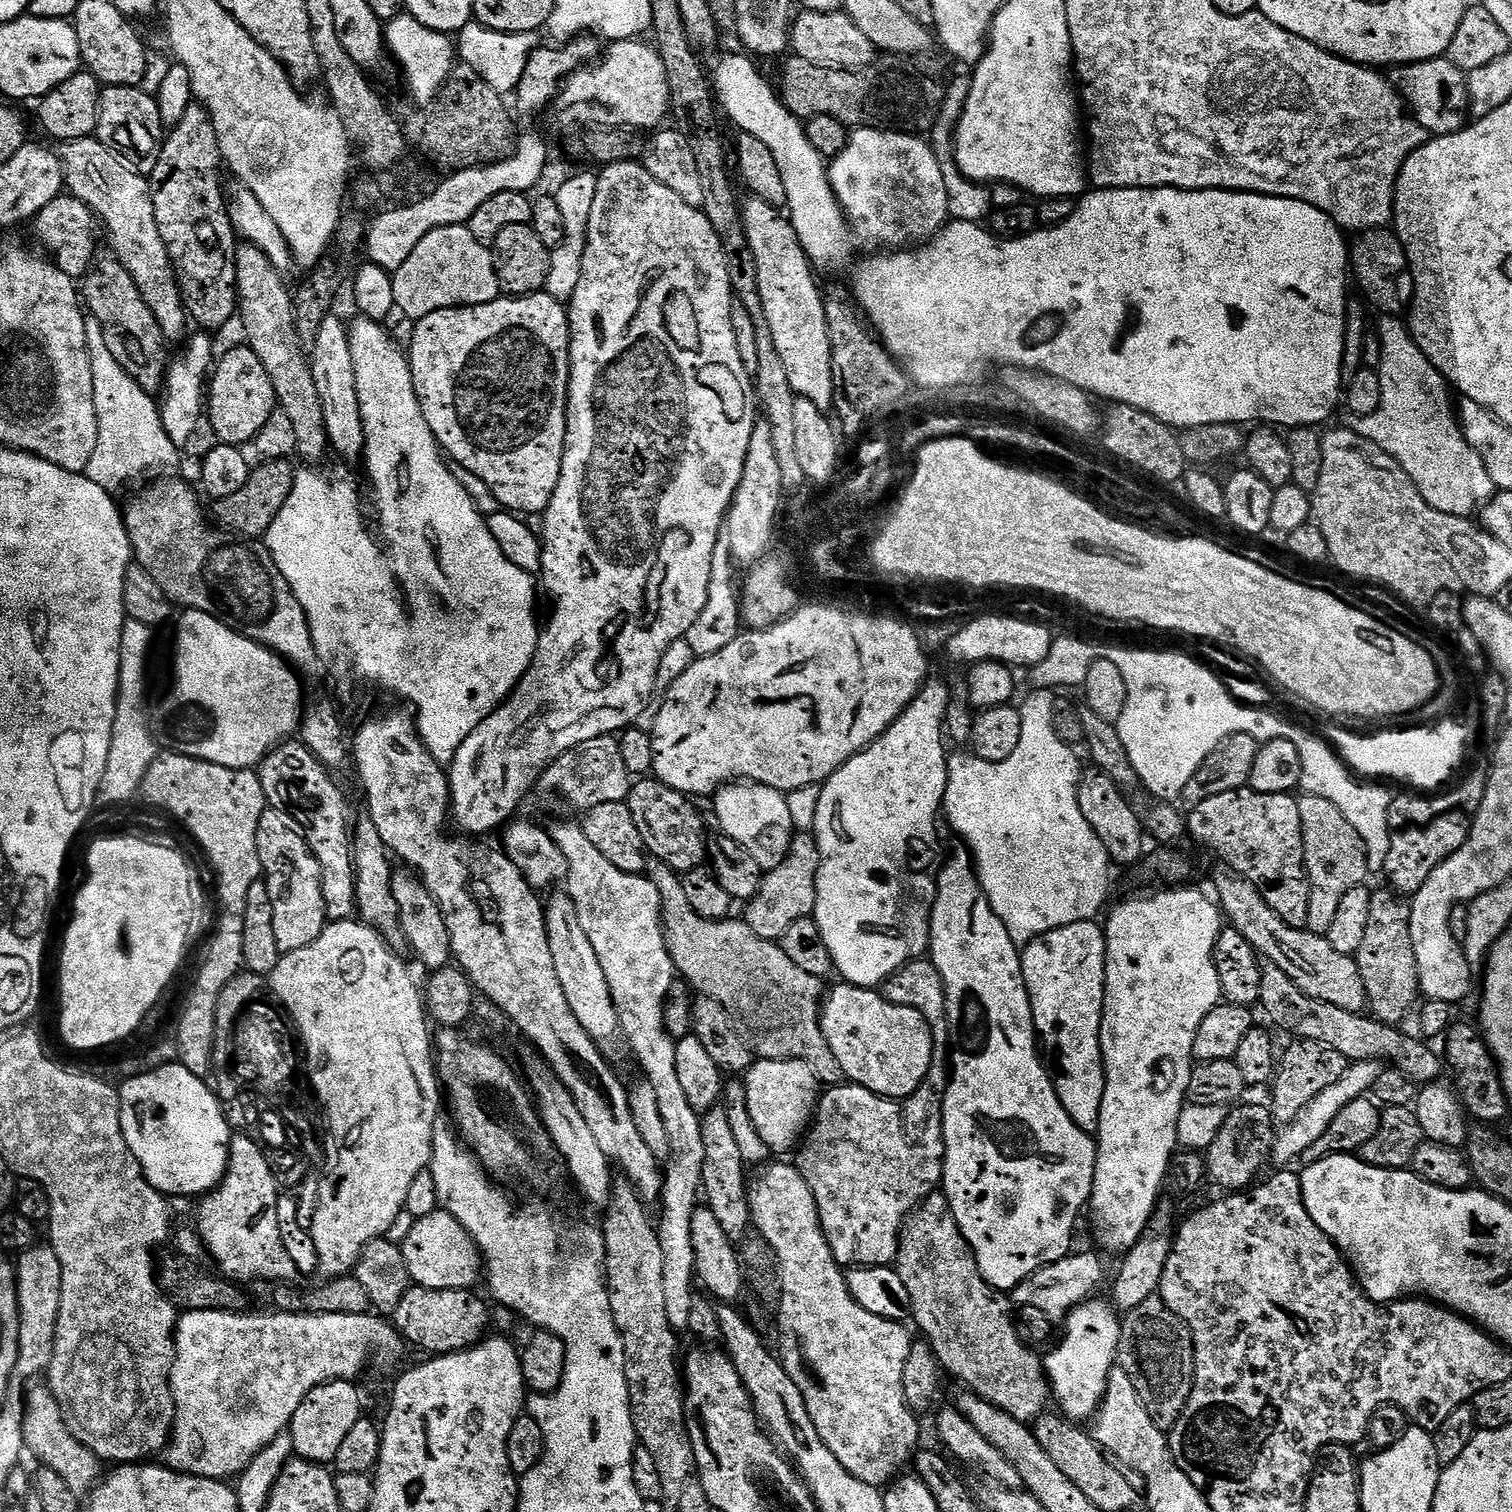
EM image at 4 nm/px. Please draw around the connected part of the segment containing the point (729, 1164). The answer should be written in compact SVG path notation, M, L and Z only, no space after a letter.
M713 1110L707 1113L700 1122L702 1150L704 1151L702 1176L700 1178L702 1200L703 1203L704 1200L708 1203L705 1204L707 1211L714 1214L714 1218L718 1220L718 1226L728 1235L729 1240L740 1242L750 1232L748 1192L746 1175L744 1176L745 1167L740 1159L739 1148L734 1136L730 1134L729 1122L721 1113L720 1116L718 1113L719 1111Z

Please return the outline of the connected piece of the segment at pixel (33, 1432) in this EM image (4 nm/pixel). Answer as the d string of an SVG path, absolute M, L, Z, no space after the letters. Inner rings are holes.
M47 1386L27 1389L24 1406L24 1446L36 1460L44 1463L43 1467L53 1476L62 1478L62 1482L77 1498L84 1498L91 1493L101 1479L102 1461L100 1457L84 1445L83 1439L74 1434L62 1410L54 1398L52 1389Z

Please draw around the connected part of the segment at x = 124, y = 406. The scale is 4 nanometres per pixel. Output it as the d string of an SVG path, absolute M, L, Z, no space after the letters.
M85 319L86 342L88 343L88 357L92 363L92 377L94 378L94 406L98 418L98 446L94 450L94 458L88 463L87 477L98 486L105 488L109 494L117 494L127 484L140 480L148 471L168 474L171 468L180 464L181 449L171 442L163 429L157 405L151 404L149 393L143 392L137 384L126 374L106 349L106 340L102 334L102 326L96 320Z

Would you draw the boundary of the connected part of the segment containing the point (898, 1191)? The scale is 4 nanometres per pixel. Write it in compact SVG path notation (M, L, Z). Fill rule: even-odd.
M843 1083L817 1099L808 1131L799 1141L794 1167L802 1174L806 1186L810 1186L810 1194L814 1194L820 1229L841 1269L888 1266L895 1261L904 1220L942 1184L944 1137L940 1130L938 1100L932 1097L928 1086L919 1088L916 1095L907 1100L894 1101L872 1092L854 1090L851 1083Z

